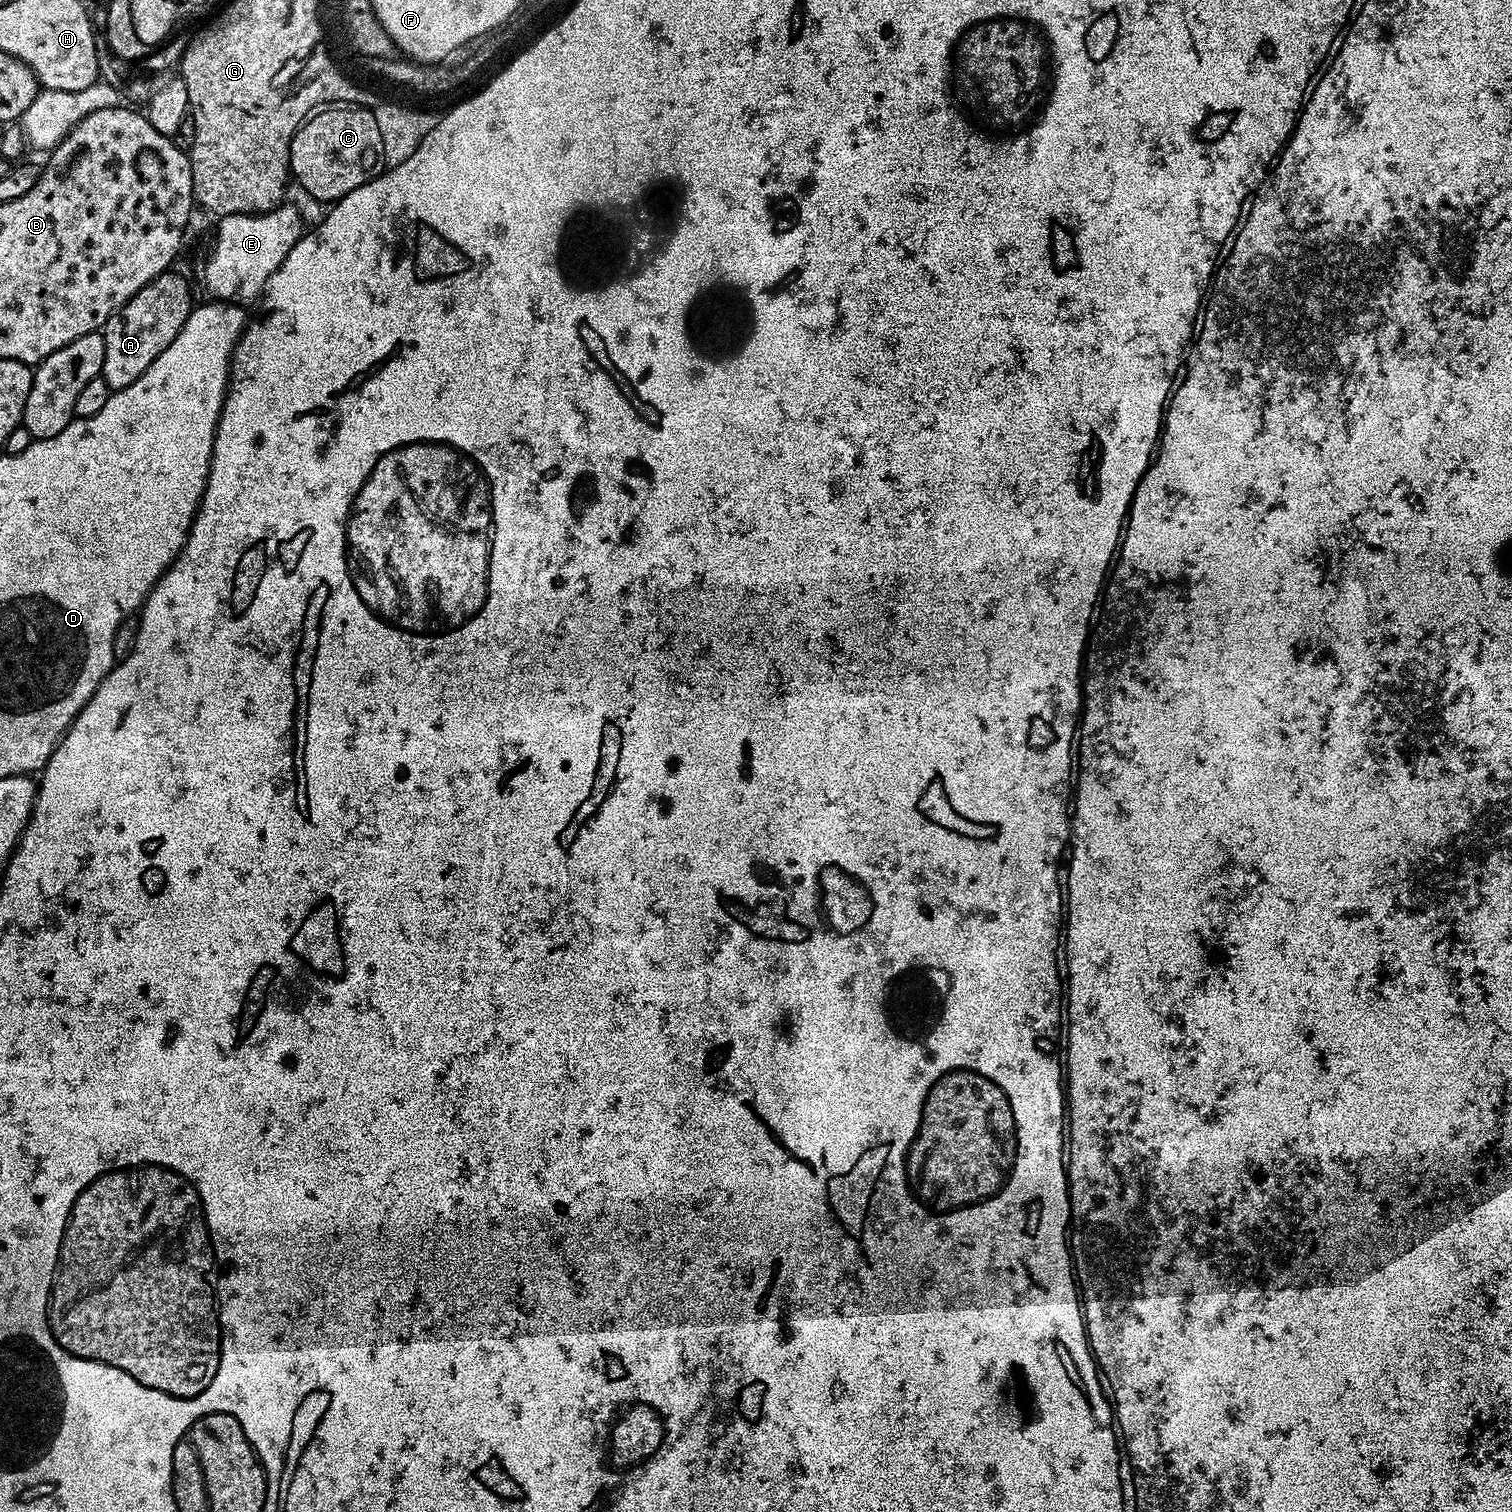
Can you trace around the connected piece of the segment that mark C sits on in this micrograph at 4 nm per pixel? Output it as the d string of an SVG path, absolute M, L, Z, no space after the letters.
M328 106L308 117L294 135L288 151L288 166L291 175L316 200L335 202L342 199L350 190L358 190L366 182L379 176L385 167L382 137L372 108L355 106Z

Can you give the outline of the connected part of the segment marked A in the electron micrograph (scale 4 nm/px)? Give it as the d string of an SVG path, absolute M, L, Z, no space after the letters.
M176 270L164 272L154 278L134 298L125 302L117 315L111 316L104 323L102 335L104 338L104 361L100 375L108 383L109 389L125 388L133 384L143 372L178 338L178 330L192 313L192 288L184 276L179 276Z

